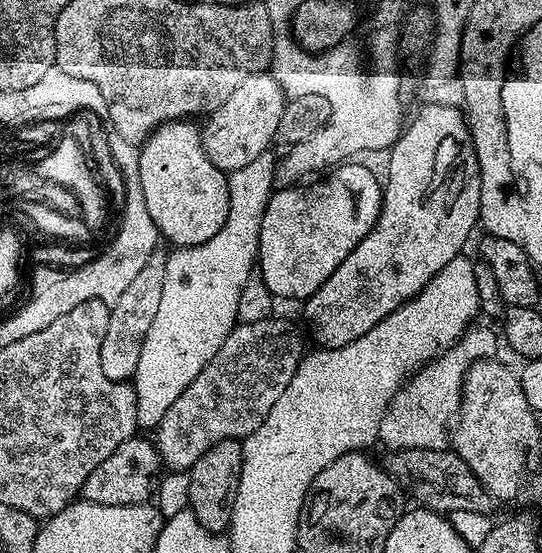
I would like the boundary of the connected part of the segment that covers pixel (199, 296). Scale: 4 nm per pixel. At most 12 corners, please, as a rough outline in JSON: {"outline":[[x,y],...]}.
{"outline":[[278,159],[228,175],[226,225],[167,252],[134,386],[141,428],[222,349]]}

